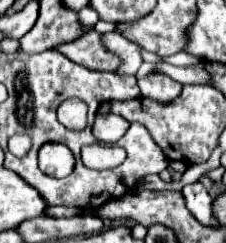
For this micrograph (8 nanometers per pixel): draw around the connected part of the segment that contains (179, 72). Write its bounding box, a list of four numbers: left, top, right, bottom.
[137,45,210,86]

